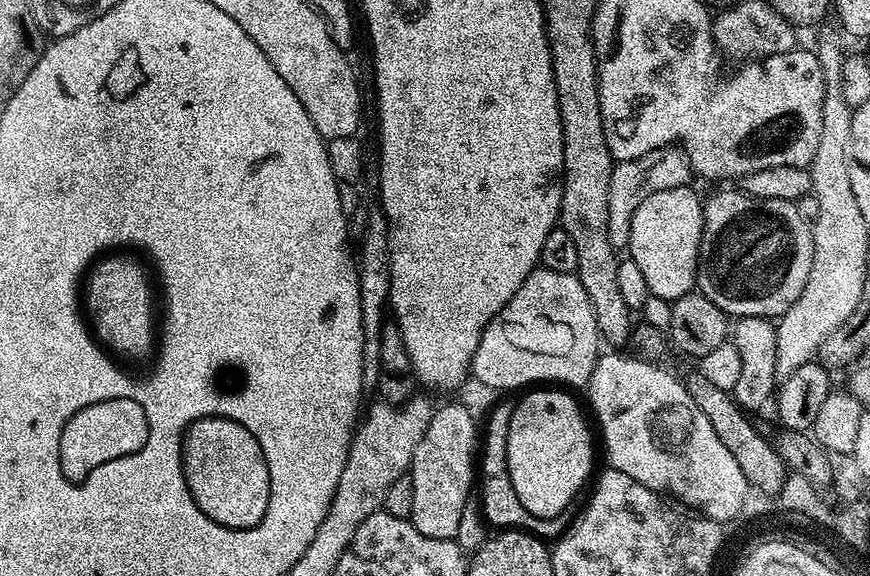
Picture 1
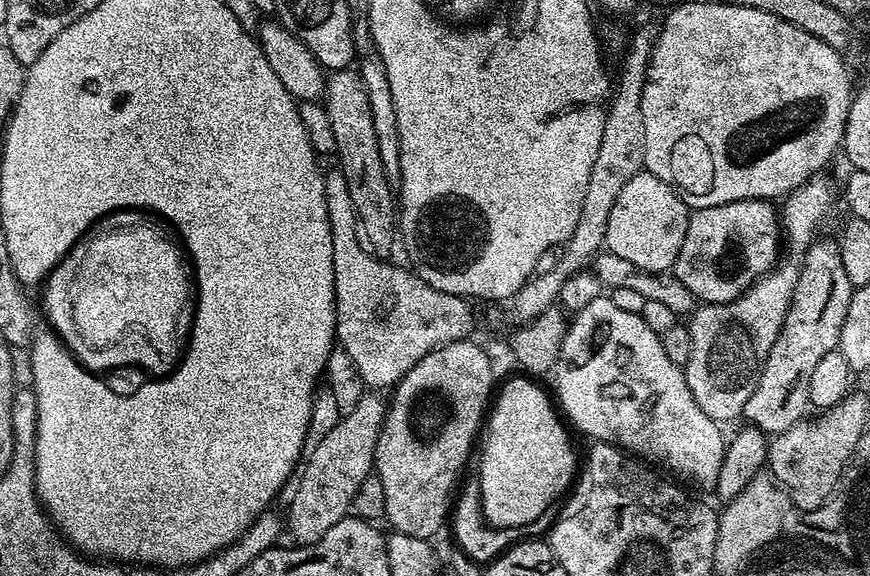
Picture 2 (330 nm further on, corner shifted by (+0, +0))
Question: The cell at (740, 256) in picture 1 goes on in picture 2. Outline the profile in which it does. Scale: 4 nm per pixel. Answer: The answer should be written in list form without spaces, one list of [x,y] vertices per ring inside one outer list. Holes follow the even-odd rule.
[[[739,200],[722,206],[695,209],[689,215],[686,238],[674,265],[674,275],[690,290],[697,301],[725,304],[738,299],[753,282],[761,280],[776,267],[782,256],[782,220],[775,203],[767,200]]]

